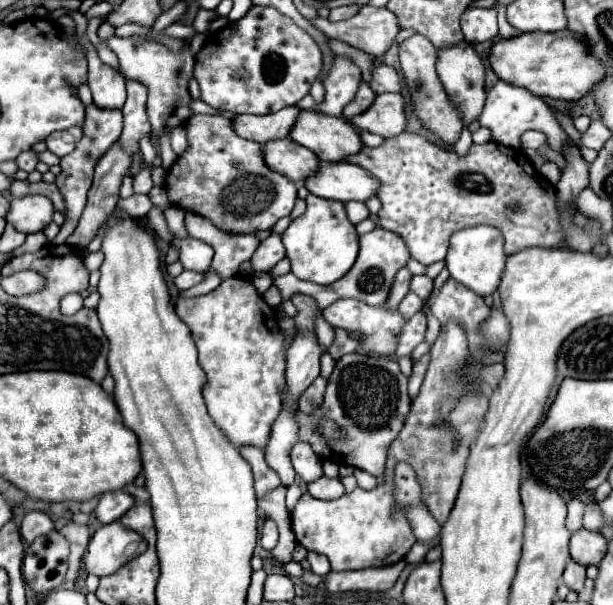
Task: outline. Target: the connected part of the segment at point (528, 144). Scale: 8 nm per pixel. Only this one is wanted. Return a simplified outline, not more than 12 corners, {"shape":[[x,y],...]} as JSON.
{"shape":[[537,131],[521,135],[521,149],[539,149],[545,135]]}

